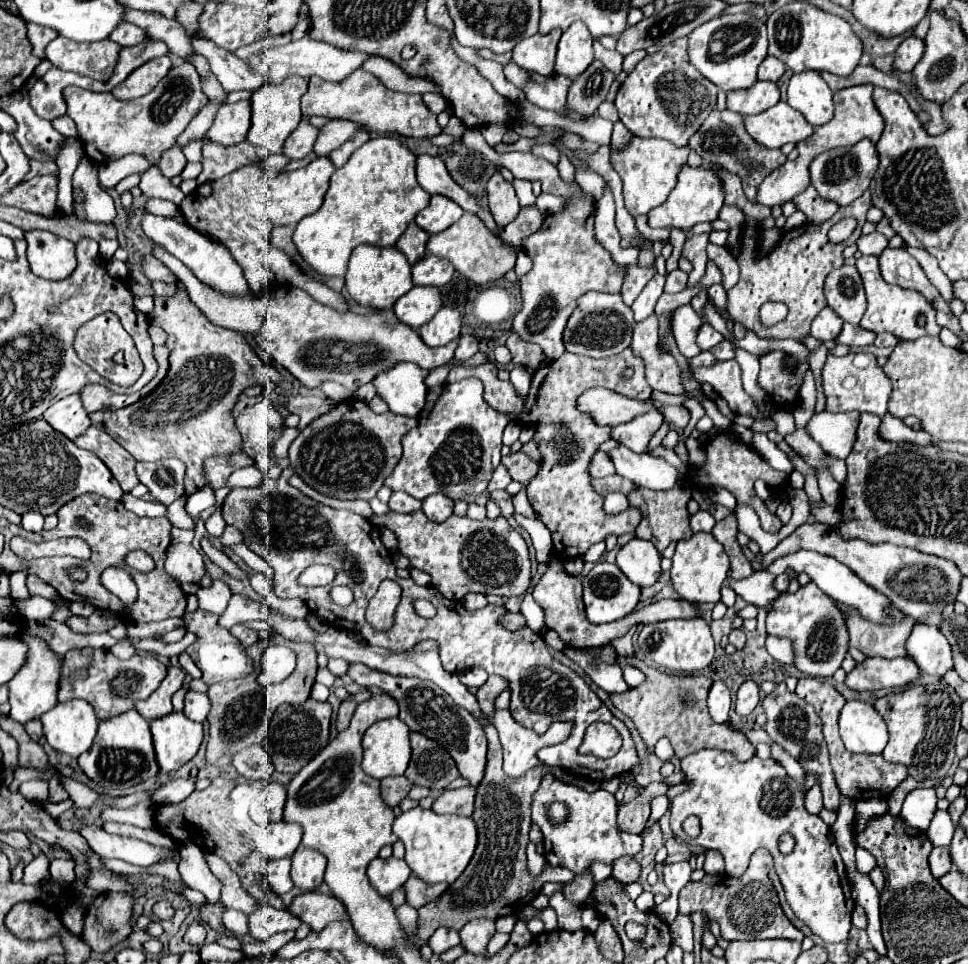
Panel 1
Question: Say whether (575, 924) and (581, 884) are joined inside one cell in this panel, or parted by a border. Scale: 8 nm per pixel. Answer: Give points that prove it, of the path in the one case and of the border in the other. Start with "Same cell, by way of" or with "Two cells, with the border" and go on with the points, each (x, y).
Two cells, with the border (562, 890), (563, 894), (565, 895), (565, 898), (569, 900), (569, 902), (572, 902), (573, 904), (582, 907)

